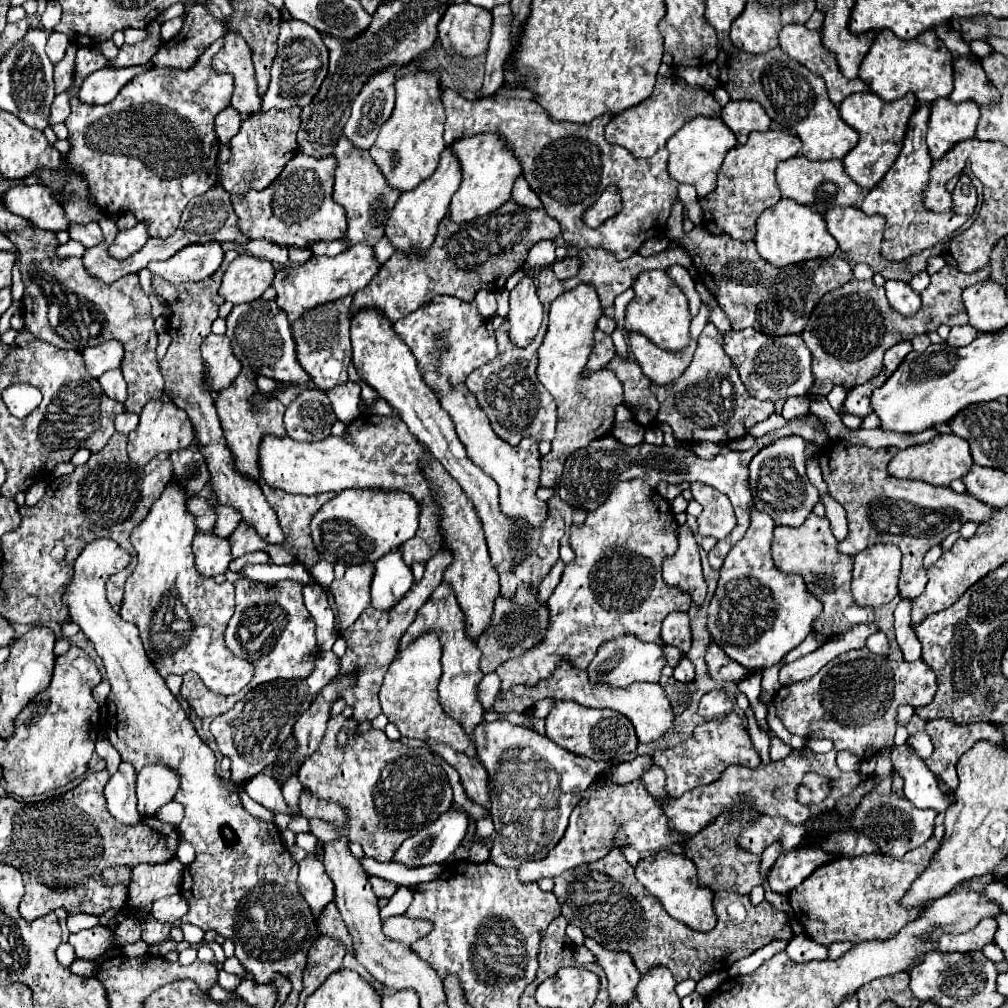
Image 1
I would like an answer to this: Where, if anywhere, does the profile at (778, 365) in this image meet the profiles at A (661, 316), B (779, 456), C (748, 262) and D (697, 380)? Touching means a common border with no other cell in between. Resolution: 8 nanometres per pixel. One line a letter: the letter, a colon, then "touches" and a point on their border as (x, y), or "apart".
A: apart
B: apart
C: touches (764, 333)
D: touches (740, 377)

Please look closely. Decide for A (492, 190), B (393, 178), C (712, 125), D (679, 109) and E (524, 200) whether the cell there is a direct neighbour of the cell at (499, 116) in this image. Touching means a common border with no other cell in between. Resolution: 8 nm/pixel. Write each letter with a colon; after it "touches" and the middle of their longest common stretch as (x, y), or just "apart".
A: touches (503, 143)
B: touches (445, 116)
C: touches (666, 167)
D: touches (624, 146)
E: touches (533, 190)

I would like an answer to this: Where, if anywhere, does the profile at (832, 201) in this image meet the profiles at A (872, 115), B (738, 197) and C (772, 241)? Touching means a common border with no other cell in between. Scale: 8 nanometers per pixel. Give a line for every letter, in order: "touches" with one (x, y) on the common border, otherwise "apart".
A: touches (849, 176)
B: touches (775, 173)
C: touches (803, 205)

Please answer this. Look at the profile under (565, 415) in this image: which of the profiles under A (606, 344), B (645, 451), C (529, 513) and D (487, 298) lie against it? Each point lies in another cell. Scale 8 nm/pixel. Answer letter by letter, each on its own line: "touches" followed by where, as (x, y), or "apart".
A: touches (591, 349)
B: touches (580, 448)
C: touches (540, 471)
D: apart

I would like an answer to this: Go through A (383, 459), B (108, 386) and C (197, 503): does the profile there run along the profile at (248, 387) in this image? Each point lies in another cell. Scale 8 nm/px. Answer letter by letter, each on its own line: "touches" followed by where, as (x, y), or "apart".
A: touches (259, 450)
B: apart
C: apart

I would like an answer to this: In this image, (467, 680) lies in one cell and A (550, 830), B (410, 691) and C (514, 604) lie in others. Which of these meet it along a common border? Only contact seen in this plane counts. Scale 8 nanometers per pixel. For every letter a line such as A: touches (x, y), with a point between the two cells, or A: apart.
A: touches (474, 730)
B: touches (438, 683)
C: touches (479, 658)

